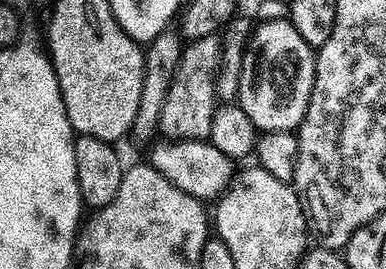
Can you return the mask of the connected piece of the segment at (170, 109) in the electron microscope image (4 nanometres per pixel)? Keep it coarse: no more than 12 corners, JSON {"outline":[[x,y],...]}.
{"outline":[[218,35],[191,39],[162,105],[165,138],[209,140]]}

